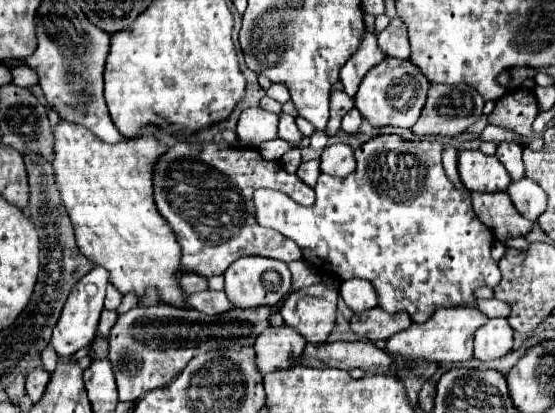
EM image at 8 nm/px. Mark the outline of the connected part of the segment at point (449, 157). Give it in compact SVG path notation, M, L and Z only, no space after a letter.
M445 144L443 146L443 168L447 172L447 176L451 178L451 182L459 188L459 190L465 190L459 176L457 176L457 148L451 146L451 144Z

